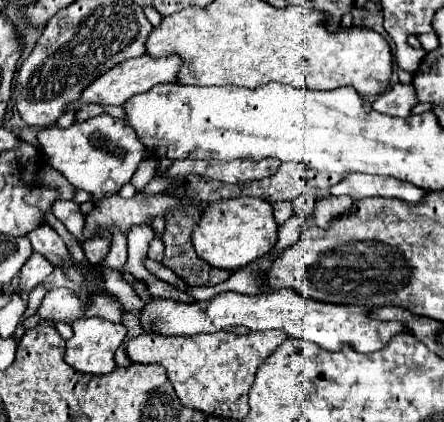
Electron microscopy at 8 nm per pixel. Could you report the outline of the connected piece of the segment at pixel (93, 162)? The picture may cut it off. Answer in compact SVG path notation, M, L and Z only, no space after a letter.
M108 113L86 121L76 121L68 129L60 129L56 125L44 127L36 133L36 137L46 163L60 171L68 183L90 193L94 199L116 195L122 185L132 179L138 163L144 157L144 145L140 145L140 139L132 127L124 119L114 119Z

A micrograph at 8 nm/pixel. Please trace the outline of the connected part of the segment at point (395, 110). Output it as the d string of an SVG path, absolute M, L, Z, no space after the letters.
M396 83L390 91L382 93L376 97L376 101L372 103L372 107L380 113L388 113L388 115L396 115L396 117L408 117L410 111L416 107L418 99L416 99L416 91L412 85L404 85L404 83Z

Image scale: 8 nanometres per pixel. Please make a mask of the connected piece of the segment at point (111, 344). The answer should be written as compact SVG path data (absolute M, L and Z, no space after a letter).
M82 317L72 323L72 337L66 341L64 361L74 367L76 371L90 373L90 375L106 375L116 369L114 351L122 343L126 335L126 327L122 323L112 323L102 317Z

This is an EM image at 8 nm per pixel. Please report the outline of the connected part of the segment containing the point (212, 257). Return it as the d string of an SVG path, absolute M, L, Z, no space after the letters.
M258 197L218 199L204 205L198 223L192 229L192 245L200 259L218 269L240 269L264 257L276 245L278 223L272 215L272 205Z

